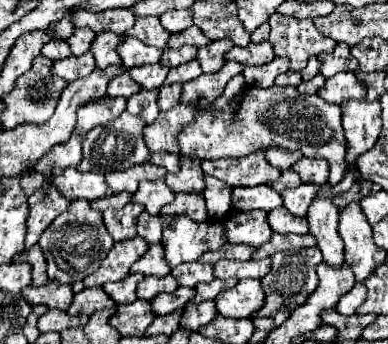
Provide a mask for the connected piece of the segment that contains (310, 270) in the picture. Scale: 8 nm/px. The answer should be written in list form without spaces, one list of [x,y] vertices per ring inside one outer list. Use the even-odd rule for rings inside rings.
[[[306,247],[306,249],[298,249],[298,251],[282,251],[282,253],[274,253],[270,259],[272,259],[272,271],[260,279],[262,289],[266,289],[264,307],[260,311],[256,311],[252,317],[256,317],[256,315],[272,317],[284,309],[292,311],[294,307],[306,303],[306,299],[310,297],[310,291],[314,291],[314,287],[318,287],[316,265],[322,263],[322,253],[318,251],[318,247]]]

